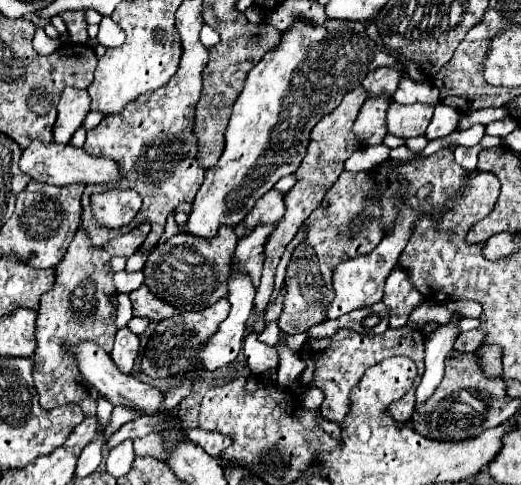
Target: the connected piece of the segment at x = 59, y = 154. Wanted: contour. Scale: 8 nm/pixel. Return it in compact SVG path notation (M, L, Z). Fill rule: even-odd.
M38 141L30 143L28 149L24 149L22 159L20 159L20 169L30 175L34 181L48 183L48 185L58 185L66 187L72 183L84 183L84 185L100 185L100 183L118 183L122 179L120 167L114 159L110 157L94 157L86 153L84 149L76 149L72 145L60 145L60 143L50 143L42 145Z

